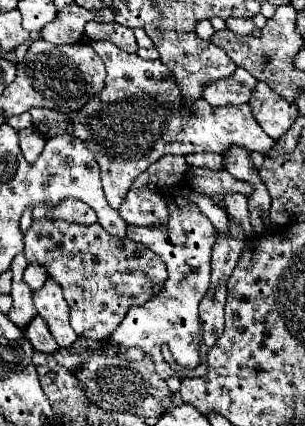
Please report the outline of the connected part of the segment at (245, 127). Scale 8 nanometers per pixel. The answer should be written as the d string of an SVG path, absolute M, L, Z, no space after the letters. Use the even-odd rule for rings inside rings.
M92 41L92 49L102 57L108 77L106 87L98 97L92 97L80 111L60 113L48 109L30 109L34 125L48 139L54 135L74 135L86 143L98 157L102 183L110 207L120 209L132 181L146 171L158 157L188 155L188 153L218 153L226 155L234 145L248 153L268 155L274 139L262 131L250 105L212 107L204 99L186 105L172 73L158 59L146 61L136 53L126 53L110 41ZM194 107L194 115L192 115Z

